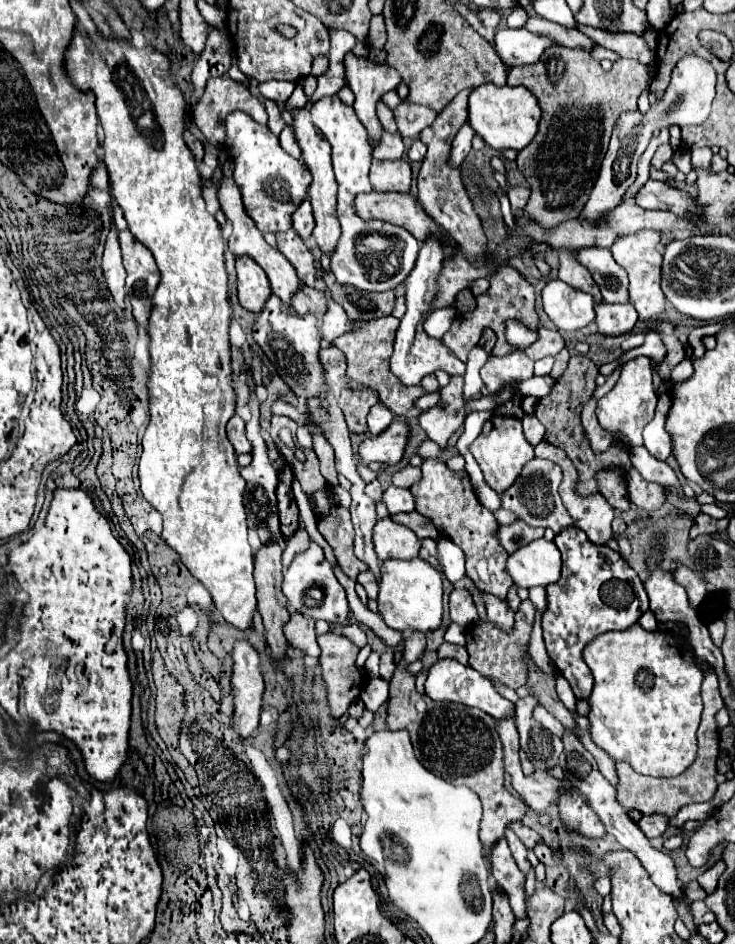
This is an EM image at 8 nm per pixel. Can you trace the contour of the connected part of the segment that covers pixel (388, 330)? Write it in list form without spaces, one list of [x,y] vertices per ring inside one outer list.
[[[380,317],[368,323],[362,323],[356,331],[340,335],[338,339],[334,339],[334,345],[338,349],[344,351],[346,359],[348,359],[348,377],[354,379],[356,383],[364,385],[364,387],[374,387],[380,393],[380,401],[392,409],[398,417],[404,417],[410,409],[414,409],[414,401],[420,399],[422,395],[426,395],[422,385],[414,385],[414,387],[406,387],[392,371],[390,371],[390,357],[394,351],[394,337],[398,331],[400,319],[394,317]]]

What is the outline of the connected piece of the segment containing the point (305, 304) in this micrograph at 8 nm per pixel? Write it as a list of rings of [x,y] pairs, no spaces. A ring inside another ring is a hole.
[[[302,287],[298,295],[294,295],[294,311],[298,315],[324,315],[328,311],[328,301],[324,291],[312,289],[312,287]]]

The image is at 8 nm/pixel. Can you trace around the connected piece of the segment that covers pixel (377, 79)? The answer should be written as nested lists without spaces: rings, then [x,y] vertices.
[[[352,51],[346,53],[344,65],[346,85],[356,95],[356,115],[362,119],[364,127],[368,127],[368,135],[374,139],[374,143],[378,143],[384,129],[376,117],[376,103],[386,91],[396,89],[402,83],[402,77],[394,67],[372,63],[368,57],[354,55]]]

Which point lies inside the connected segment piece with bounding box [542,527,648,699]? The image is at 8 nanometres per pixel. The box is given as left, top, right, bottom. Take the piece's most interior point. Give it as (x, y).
(598, 590)

